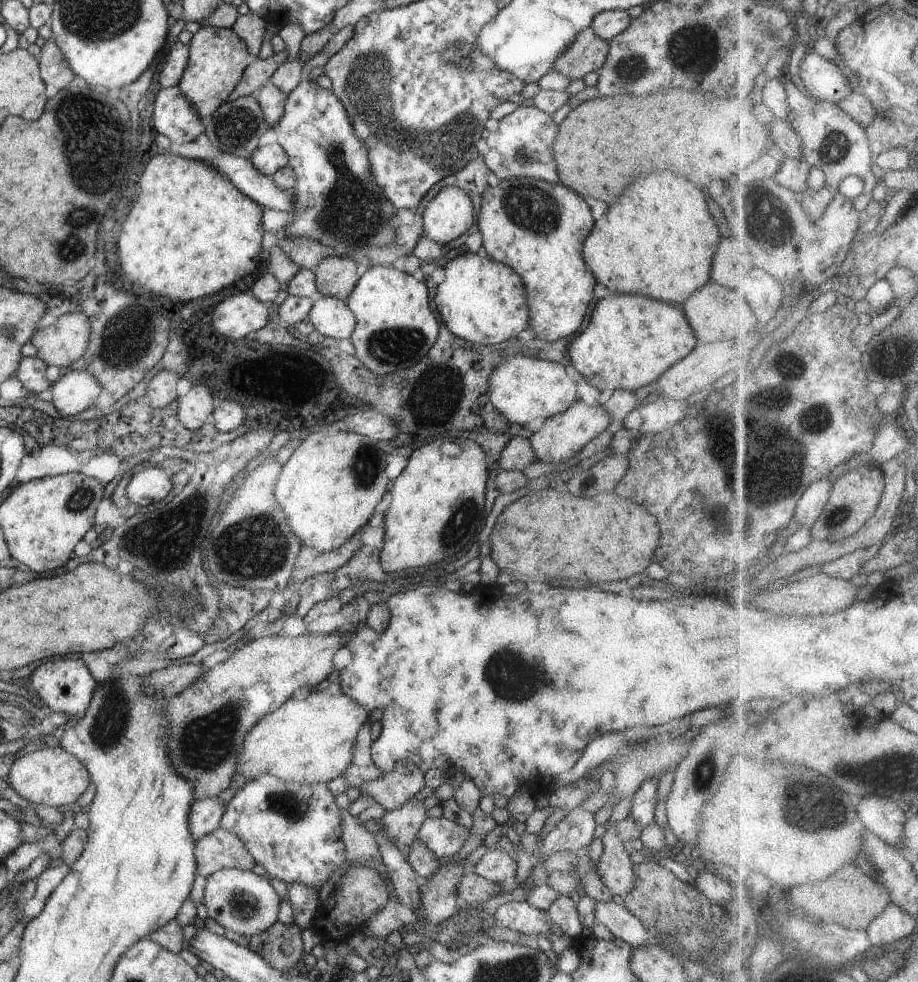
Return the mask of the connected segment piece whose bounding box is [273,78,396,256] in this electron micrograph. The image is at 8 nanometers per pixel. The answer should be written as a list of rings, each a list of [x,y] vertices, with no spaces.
[[[304,80],[287,94],[284,114],[273,124],[277,143],[289,156],[289,164],[296,175],[296,186],[290,190],[294,199],[293,218],[287,233],[318,240],[322,244],[337,248],[339,253],[347,255],[348,249],[368,246],[384,246],[391,243],[396,236],[393,226],[388,222],[392,218],[395,206],[381,193],[373,179],[369,156],[363,141],[355,133],[353,124],[341,103],[330,90],[320,87],[316,80]]]

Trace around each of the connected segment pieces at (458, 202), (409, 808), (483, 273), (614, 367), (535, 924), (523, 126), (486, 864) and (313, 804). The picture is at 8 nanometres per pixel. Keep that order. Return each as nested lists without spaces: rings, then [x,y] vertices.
[[[446,187],[426,205],[422,234],[438,244],[448,244],[462,236],[475,220],[474,203],[466,191]]]
[[[408,800],[400,808],[385,812],[381,818],[383,831],[399,849],[410,848],[417,839],[417,832],[427,817],[427,810],[422,801],[415,804]]]
[[[470,252],[442,267],[445,280],[436,288],[434,304],[440,320],[454,336],[486,346],[509,341],[529,328],[525,284],[512,267],[483,253]]]
[[[611,293],[595,305],[591,320],[584,332],[571,340],[568,356],[574,368],[598,390],[622,389],[634,393],[637,388],[656,382],[658,377],[675,362],[688,356],[698,343],[699,340],[681,305],[637,294]]]
[[[526,901],[506,902],[499,906],[493,915],[500,928],[506,927],[522,934],[545,934],[548,936],[551,930],[550,918],[547,911],[536,908],[534,904]]]
[[[520,105],[517,107],[516,110],[513,110],[511,113],[508,113],[505,117],[502,117],[499,119],[499,126],[498,129],[490,134],[486,138],[486,142],[490,148],[486,154],[483,154],[483,159],[484,162],[486,163],[486,166],[501,180],[505,181],[511,178],[533,178],[536,180],[541,180],[544,182],[549,182],[552,184],[559,184],[560,186],[564,186],[564,188],[567,188],[566,185],[562,184],[562,180],[560,178],[560,174],[558,173],[558,168],[557,168],[557,162],[555,161],[555,158],[553,156],[553,142],[555,141],[555,138],[559,134],[559,125],[554,123],[554,120],[552,119],[552,116],[549,115],[548,113],[545,113],[544,111],[541,111],[539,108],[536,107],[524,107],[523,105]]]
[[[499,847],[490,848],[473,866],[472,872],[483,879],[501,883],[506,878],[512,878],[516,874],[516,860],[512,859],[504,850]]]
[[[263,774],[256,780],[246,783],[234,797],[225,804],[225,811],[219,820],[219,827],[237,836],[246,845],[255,862],[261,864],[269,878],[284,882],[301,882],[320,890],[333,875],[338,866],[347,860],[341,829],[340,808],[326,784],[303,785],[283,781],[272,775]]]

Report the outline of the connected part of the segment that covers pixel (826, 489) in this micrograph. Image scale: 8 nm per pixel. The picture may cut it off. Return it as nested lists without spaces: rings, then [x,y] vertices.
[[[822,478],[808,488],[797,508],[796,518],[800,526],[806,526],[812,531],[813,526],[820,521],[834,489],[835,482],[830,478]]]

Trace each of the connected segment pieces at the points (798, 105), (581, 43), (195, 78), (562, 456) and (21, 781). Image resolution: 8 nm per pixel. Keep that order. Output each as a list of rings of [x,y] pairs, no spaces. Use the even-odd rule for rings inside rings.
[[[787,80],[786,85],[792,107],[789,120],[803,138],[804,158],[812,166],[821,168],[826,174],[826,185],[822,192],[810,192],[812,198],[808,200],[807,211],[814,218],[814,221],[822,218],[832,200],[841,194],[840,184],[852,175],[858,175],[866,184],[864,192],[854,199],[855,207],[861,213],[866,211],[870,202],[874,200],[876,182],[883,179],[877,178],[874,170],[872,170],[876,163],[876,156],[872,154],[868,130],[851,114],[848,114],[839,103],[816,100],[815,97],[806,96],[791,80]]]
[[[590,27],[581,30],[576,40],[561,54],[554,63],[554,70],[561,72],[564,76],[571,78],[581,78],[589,72],[594,72],[604,66],[609,51],[609,41],[601,39]]]
[[[201,25],[198,32],[192,35],[188,48],[186,70],[177,85],[185,97],[192,102],[197,115],[207,121],[236,88],[251,57],[246,49],[246,43],[234,29],[212,25]]]
[[[578,399],[566,410],[547,418],[537,432],[529,437],[531,448],[538,461],[567,461],[574,458],[576,452],[582,450],[590,440],[596,438],[611,423],[611,416],[602,405],[588,404]]]
[[[47,746],[15,758],[6,780],[16,794],[28,800],[32,806],[42,803],[52,808],[77,803],[80,795],[90,784],[89,772],[83,762],[60,746],[54,748]]]

